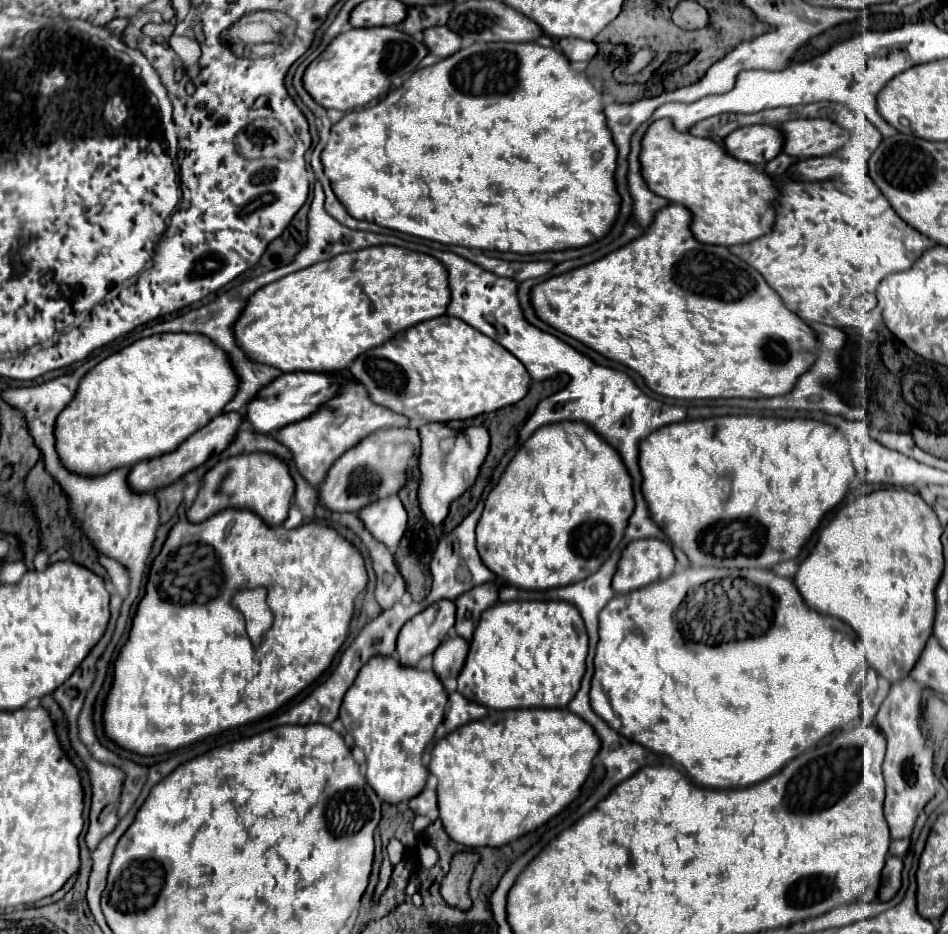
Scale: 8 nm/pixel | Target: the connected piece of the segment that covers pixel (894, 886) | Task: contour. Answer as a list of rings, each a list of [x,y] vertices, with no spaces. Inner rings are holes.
[[[888,856],[886,858],[886,866],[884,866],[884,874],[882,874],[882,886],[878,892],[878,898],[882,902],[890,900],[902,886],[902,868],[904,862],[900,856]]]

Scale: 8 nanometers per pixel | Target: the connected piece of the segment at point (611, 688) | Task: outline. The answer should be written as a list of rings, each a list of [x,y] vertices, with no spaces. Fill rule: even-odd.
[[[688,568],[640,590],[616,594],[600,612],[600,642],[594,658],[590,704],[592,710],[618,734],[632,738],[656,754],[670,756],[696,784],[706,788],[746,788],[776,774],[786,766],[788,760],[816,746],[826,734],[860,720],[858,692],[864,684],[868,662],[866,656],[858,650],[856,640],[858,634],[846,622],[818,614],[816,610],[812,612],[792,578],[776,576],[770,570],[714,570],[706,574],[706,568]]]

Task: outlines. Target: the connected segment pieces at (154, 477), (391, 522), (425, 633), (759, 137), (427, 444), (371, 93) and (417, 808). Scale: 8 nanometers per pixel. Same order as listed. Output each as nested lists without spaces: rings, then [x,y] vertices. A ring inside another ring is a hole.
[[[224,412],[220,416],[216,416],[208,426],[204,426],[202,430],[198,430],[196,434],[192,434],[182,446],[178,446],[174,452],[162,454],[160,458],[150,458],[148,462],[138,462],[128,476],[128,482],[132,486],[132,490],[136,492],[154,492],[158,488],[170,486],[172,482],[176,482],[178,478],[182,478],[186,472],[202,466],[214,452],[220,454],[224,452],[230,442],[236,438],[236,432],[240,428],[240,424],[244,422],[244,416],[240,412]]]
[[[388,496],[366,506],[364,510],[360,510],[360,518],[370,534],[376,540],[384,542],[388,548],[398,546],[408,524],[408,514],[398,496]]]
[[[440,600],[424,608],[420,614],[416,614],[416,618],[408,620],[398,636],[396,650],[400,664],[416,666],[420,658],[432,654],[454,626],[454,616],[456,604],[452,600]]]
[[[754,124],[738,128],[724,140],[726,150],[738,160],[764,166],[784,150],[784,132],[778,126]]]
[[[424,424],[420,426],[420,438],[422,438],[422,452],[420,452],[420,508],[424,518],[432,526],[440,526],[444,518],[448,516],[450,504],[460,498],[476,480],[480,466],[484,464],[488,450],[490,450],[490,434],[484,426],[470,426],[460,432],[450,430],[446,424]]]
[[[352,28],[348,32],[342,32],[338,38],[334,38],[334,42],[326,48],[326,52],[322,52],[322,56],[308,66],[304,74],[304,86],[310,92],[310,96],[324,108],[352,112],[356,108],[364,108],[368,102],[386,94],[392,88],[392,80],[396,76],[402,78],[420,70],[420,62],[426,56],[428,56],[428,48],[422,42],[414,40],[410,34],[400,32],[398,28]]]
[[[430,776],[426,788],[422,790],[422,794],[418,794],[416,798],[412,798],[408,802],[410,810],[422,816],[428,816],[430,820],[438,818],[438,806],[436,806],[436,778]]]

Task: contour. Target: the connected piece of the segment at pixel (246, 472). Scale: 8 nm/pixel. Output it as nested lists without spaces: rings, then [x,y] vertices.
[[[252,452],[220,460],[206,472],[204,484],[188,510],[188,520],[204,522],[226,508],[244,508],[256,512],[268,526],[280,526],[288,518],[288,508],[294,496],[294,480],[288,466],[274,454]]]

